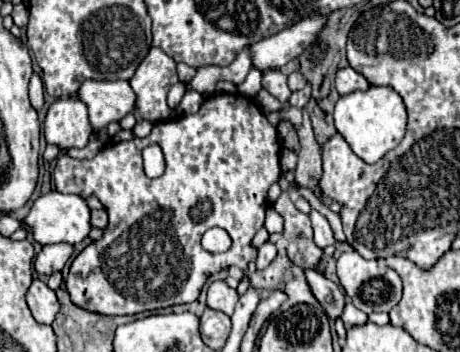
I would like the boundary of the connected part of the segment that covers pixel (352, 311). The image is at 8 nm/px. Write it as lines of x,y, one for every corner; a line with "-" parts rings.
346,304
346,308
344,308
344,314
342,314
342,322
344,322
344,326
346,328
352,328
352,326
362,326
362,324
366,324
368,322
368,316
362,312
362,310
358,310
354,304

